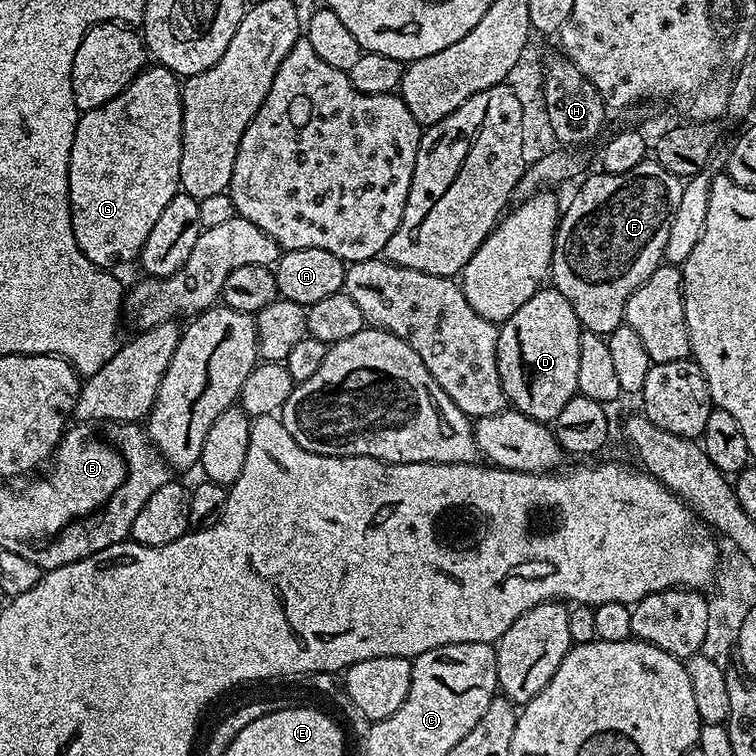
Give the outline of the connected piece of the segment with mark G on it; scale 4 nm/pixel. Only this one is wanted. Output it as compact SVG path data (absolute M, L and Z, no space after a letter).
M159 66L145 67L140 72L122 94L118 94L110 102L98 106L94 110L83 113L74 130L74 146L70 146L70 166L68 167L68 197L70 198L69 210L72 211L72 233L86 258L92 264L97 264L100 268L108 270L111 264L128 264L139 257L142 246L146 246L146 238L150 235L150 230L154 222L158 222L162 210L166 210L170 198L174 198L176 193L181 191L180 186L180 159L182 158L182 87L181 77L175 76L168 68Z

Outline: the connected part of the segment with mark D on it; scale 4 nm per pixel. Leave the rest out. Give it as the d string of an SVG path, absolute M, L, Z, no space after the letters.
M554 286L541 287L530 298L530 302L522 302L510 318L499 325L500 333L496 339L496 357L498 358L498 374L502 378L504 399L515 411L526 414L535 420L555 422L558 414L562 414L562 406L577 395L578 386L578 342L581 327L578 314L574 314L574 306L562 298L562 294Z

